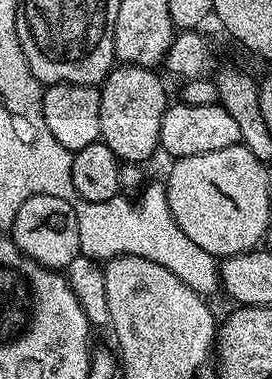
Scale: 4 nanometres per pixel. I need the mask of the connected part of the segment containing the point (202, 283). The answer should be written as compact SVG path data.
M164 183L147 185L137 208L133 208L132 202L124 200L121 194L107 202L87 202L77 198L72 205L79 226L80 255L98 262L112 256L142 256L169 268L173 275L202 298L210 298L222 291L218 261L207 254L207 250L195 246L195 242L191 242L191 238L179 230L167 202Z

